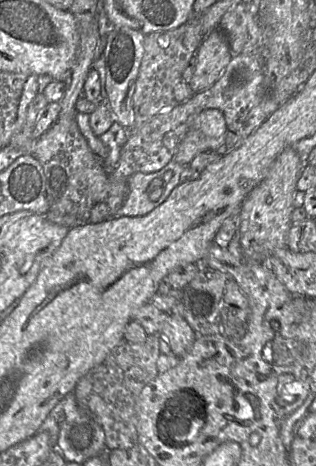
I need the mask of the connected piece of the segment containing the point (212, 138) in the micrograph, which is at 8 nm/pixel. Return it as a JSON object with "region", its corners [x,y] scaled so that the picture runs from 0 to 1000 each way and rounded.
{"region":[[[674,232],[642,236],[614,255],[544,345],[595,354],[633,328],[699,320],[712,307],[715,285],[706,242]]]}

